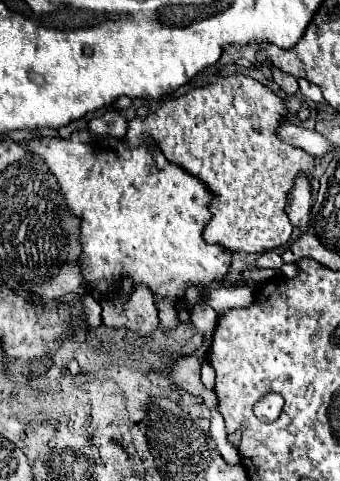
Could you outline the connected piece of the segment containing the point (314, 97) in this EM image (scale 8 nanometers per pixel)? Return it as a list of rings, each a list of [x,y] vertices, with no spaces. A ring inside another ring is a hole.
[[[300,80],[300,92],[302,92],[306,98],[310,98],[312,102],[316,102],[316,104],[322,104],[322,100],[324,100],[322,92],[320,92],[318,86],[314,86],[312,82],[304,82],[304,80]]]

